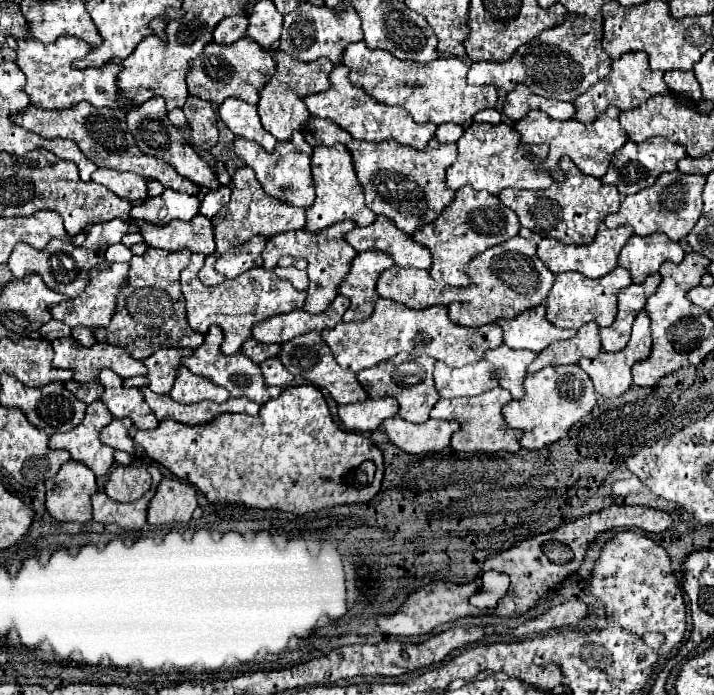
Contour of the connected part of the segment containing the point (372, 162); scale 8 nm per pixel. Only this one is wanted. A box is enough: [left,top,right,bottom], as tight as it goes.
[301,115,457,233]

